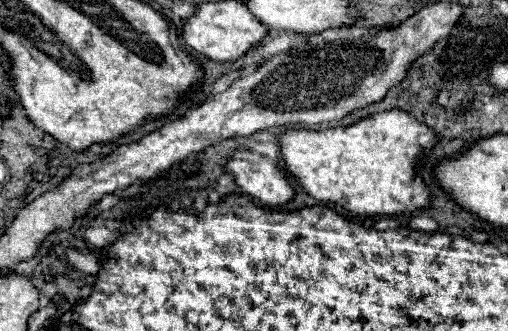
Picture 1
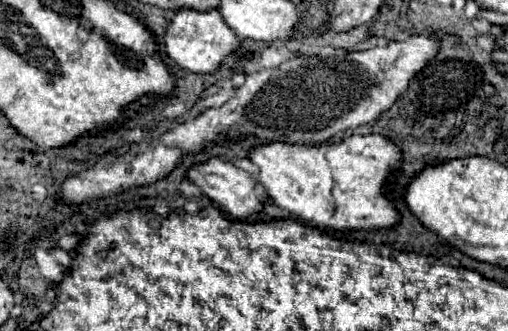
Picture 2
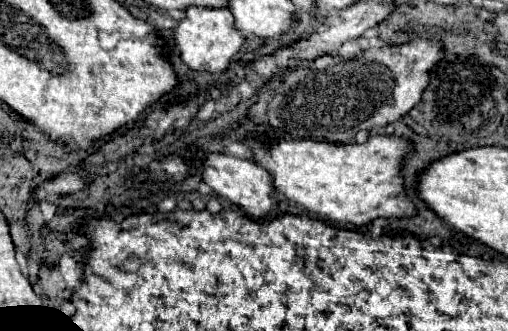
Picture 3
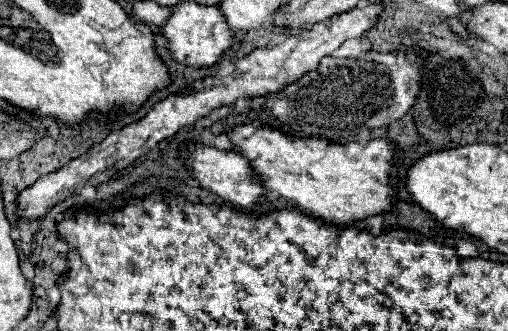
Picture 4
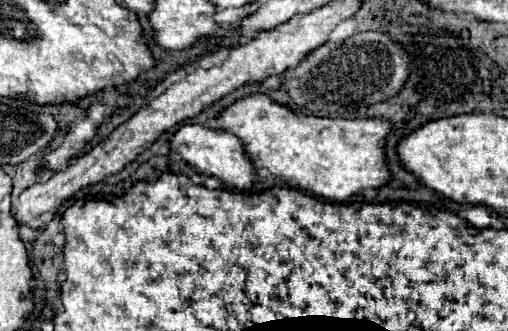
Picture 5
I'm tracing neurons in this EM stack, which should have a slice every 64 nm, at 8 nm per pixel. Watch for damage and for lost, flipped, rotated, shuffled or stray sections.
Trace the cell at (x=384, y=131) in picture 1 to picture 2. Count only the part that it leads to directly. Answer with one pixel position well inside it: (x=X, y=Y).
(x=341, y=186)

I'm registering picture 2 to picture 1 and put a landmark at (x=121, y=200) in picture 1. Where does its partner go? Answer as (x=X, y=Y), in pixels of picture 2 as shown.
(x=102, y=213)

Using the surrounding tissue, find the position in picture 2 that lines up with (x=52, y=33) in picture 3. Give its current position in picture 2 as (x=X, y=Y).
(x=33, y=21)

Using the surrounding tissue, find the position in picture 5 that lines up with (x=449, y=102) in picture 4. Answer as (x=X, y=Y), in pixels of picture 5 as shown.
(x=450, y=74)

